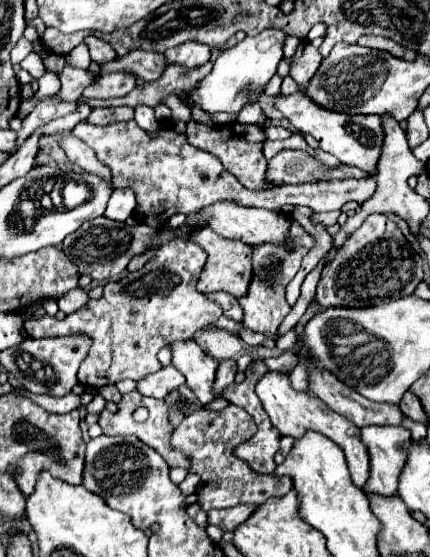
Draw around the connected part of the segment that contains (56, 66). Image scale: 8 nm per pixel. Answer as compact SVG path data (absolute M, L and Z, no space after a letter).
M51 53L45 61L43 61L43 65L45 65L45 69L47 71L53 71L53 73L61 73L63 71L63 65L65 65L65 59L61 57L61 55L55 55L55 53Z

